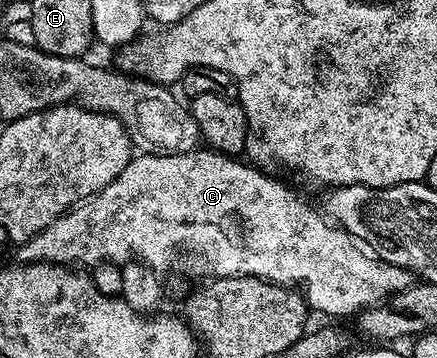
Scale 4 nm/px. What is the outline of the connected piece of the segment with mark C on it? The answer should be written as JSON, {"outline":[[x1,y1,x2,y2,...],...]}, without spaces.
{"outline":[[199,148,183,154,135,153,124,168,124,172,120,172,120,176,116,176,116,180,112,180,112,184,108,184,108,188,96,192,91,198,85,198,83,202,79,202,71,210,66,211,56,220,52,220,52,224,48,224,48,228,41,230,36,237,29,238,26,242,21,243,17,247,18,254,22,257,19,259,26,264,45,262,55,266,69,266,71,268,93,268,101,264,101,262,113,262,115,264,135,262,146,265,154,270,157,275,162,276,165,275,165,270,172,269,182,257,188,255,198,262,200,269,207,270,210,276,214,278,252,276,277,286,297,288,302,297,305,298,307,307,311,311,319,310,320,313,331,314,334,318,342,318,345,314,357,315,359,312,368,309,369,306,376,306,379,302,398,294,401,290,407,290,412,285,410,271,382,261,381,258,371,253,369,249,359,245,353,236,342,229,341,226,327,220,319,211,318,215,300,195,289,190,284,183,277,182,276,179,269,178,266,174,261,174,258,171,261,169,258,169,255,165,247,164,245,161,242,161,243,163,238,161,242,160,229,154,219,154,217,150,209,148]]}

